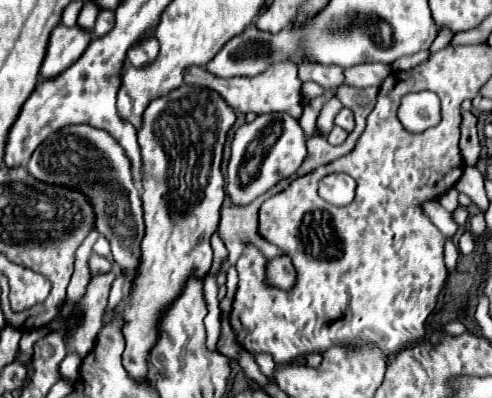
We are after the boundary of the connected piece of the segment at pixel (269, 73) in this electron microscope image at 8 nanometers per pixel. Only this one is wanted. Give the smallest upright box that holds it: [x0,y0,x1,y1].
[183,59,303,119]

